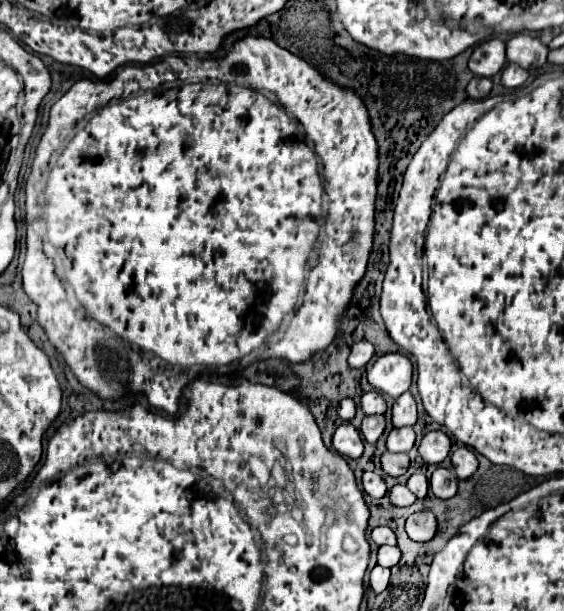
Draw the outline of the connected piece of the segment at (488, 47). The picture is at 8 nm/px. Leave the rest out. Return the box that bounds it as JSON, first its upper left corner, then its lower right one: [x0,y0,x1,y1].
[468,38,506,76]

